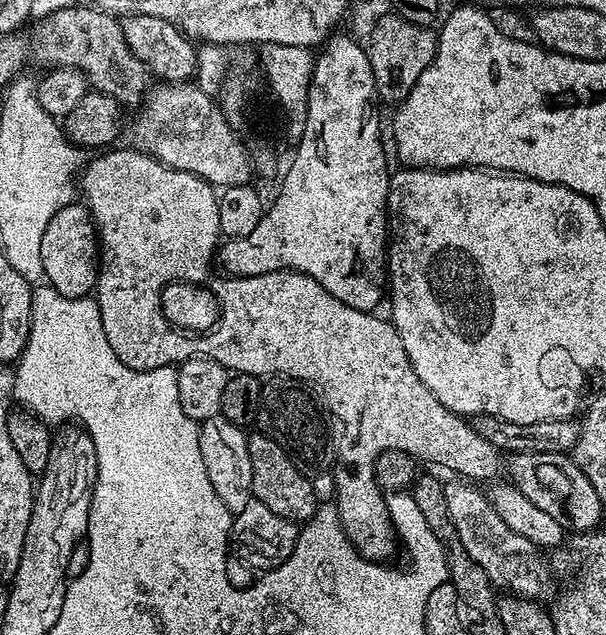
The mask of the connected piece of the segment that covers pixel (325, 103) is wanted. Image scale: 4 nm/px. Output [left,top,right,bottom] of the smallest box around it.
[218,37,390,312]

